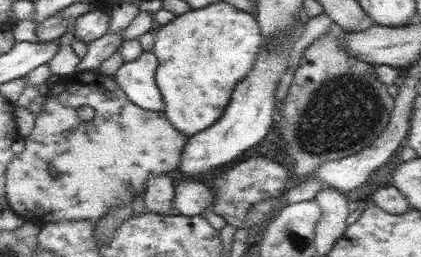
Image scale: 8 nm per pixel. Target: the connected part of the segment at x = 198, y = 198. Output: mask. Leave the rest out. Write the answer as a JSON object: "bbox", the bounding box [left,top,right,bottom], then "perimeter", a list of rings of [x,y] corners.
{"bbox":[174,174,214,215],"perimeter":[[[175,174],[174,208],[180,215],[200,215],[204,210],[212,208],[214,190],[201,181],[191,180]]]}

